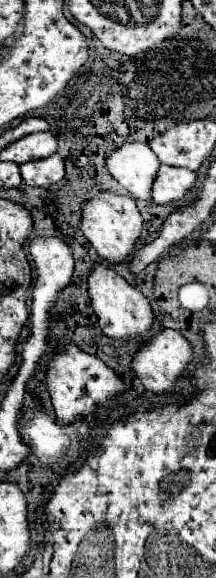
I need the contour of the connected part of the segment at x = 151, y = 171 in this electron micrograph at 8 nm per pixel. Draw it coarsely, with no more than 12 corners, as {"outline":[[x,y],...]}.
{"outline":[[125,143],[107,157],[109,173],[135,199],[153,201],[157,155]]}

